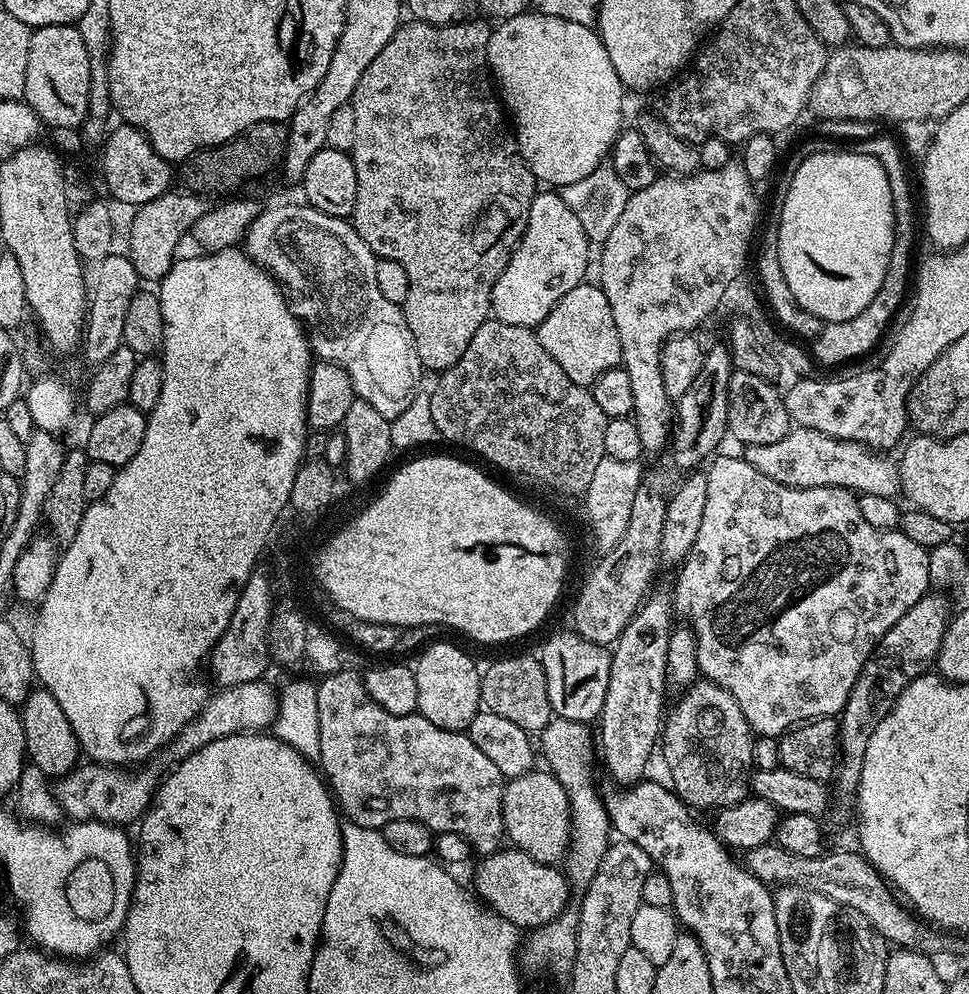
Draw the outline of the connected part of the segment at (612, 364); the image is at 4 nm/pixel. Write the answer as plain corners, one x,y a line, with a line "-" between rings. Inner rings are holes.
585,282
574,286
570,294
562,294
554,310
546,314
534,331
538,342
542,342
542,350
546,350
558,366
562,366
570,382
591,386
597,378
606,374
606,370
621,367
622,342
618,342
618,326
614,326
610,302
606,302
606,294
599,283

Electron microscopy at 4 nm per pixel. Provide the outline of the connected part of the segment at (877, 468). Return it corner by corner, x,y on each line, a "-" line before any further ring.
810,426
793,427
778,442
770,446
747,445
742,459
754,470
774,478
774,482
791,488
846,488
857,494
878,494
878,498
896,498
901,495
900,470
891,455
881,454
858,440
842,440
827,436

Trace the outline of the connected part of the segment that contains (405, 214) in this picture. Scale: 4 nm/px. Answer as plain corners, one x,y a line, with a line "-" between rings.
412,18
401,23
394,38
390,38
390,42
382,46
382,54
378,54
378,58
374,58
370,66
366,66
366,74
358,78
358,86
352,95
355,133
350,155
354,162
354,174
358,178
358,194
350,223
377,258
402,262
402,267
406,269
410,278
410,294
406,294
406,302
402,307
406,322
414,334
418,358
425,369
453,368
458,358
466,354
466,346
470,346
470,338
474,338
478,326
489,320
494,282
498,282
502,270
506,270
508,259
512,257
512,252
528,228
532,200
538,191
538,181
522,158
513,129
506,119
505,109
494,91
494,80
488,66
488,43
492,37
493,25
487,19
481,19
468,18
463,22
436,25

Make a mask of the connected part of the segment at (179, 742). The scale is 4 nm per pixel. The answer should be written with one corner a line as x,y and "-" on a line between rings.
255,680
238,686
220,688
217,693
217,696
216,693
209,695
202,711
168,745
166,752
167,755
173,756
173,761
184,760
218,738
238,736
245,732
260,732
275,725
278,692
275,687
272,689
268,682

